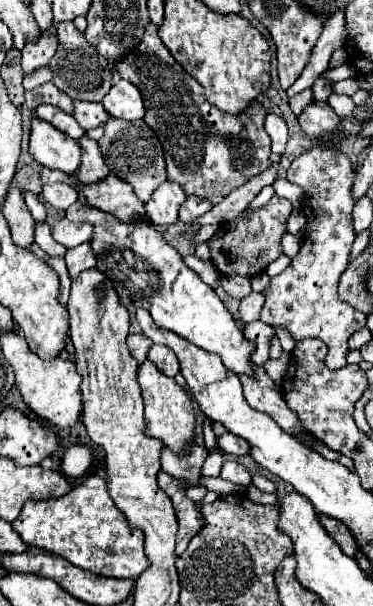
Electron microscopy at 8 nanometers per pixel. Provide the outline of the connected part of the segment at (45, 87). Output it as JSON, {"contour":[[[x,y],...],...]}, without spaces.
{"contour":[[[52,82],[40,84],[38,88],[26,92],[26,106],[30,110],[36,110],[40,104],[54,104],[60,110],[72,114],[74,112],[74,102],[68,94],[62,94],[62,90],[58,90]]]}

